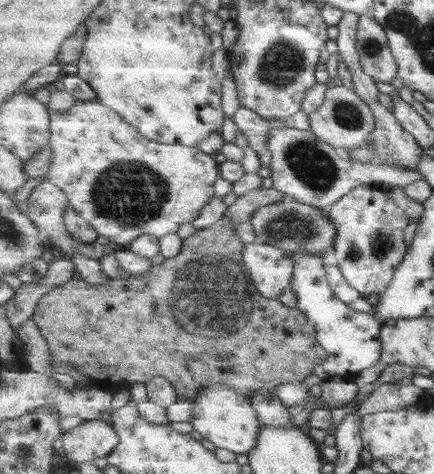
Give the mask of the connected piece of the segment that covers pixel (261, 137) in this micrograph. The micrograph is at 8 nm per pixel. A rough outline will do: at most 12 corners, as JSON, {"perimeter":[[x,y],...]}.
{"perimeter":[[242,106],[233,121],[269,169],[268,147],[273,129],[287,128],[285,120],[267,120]]}

